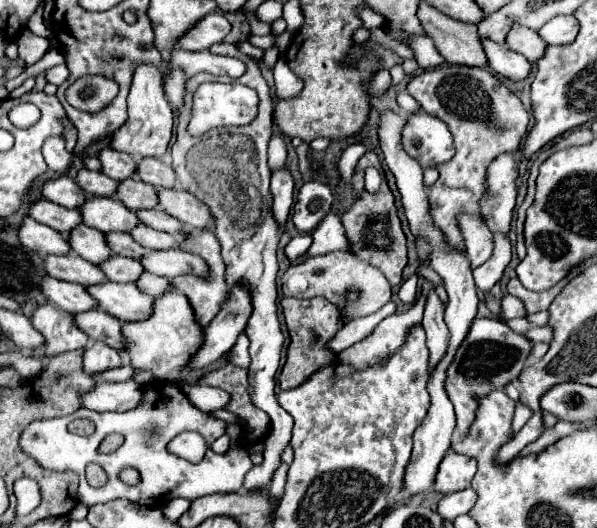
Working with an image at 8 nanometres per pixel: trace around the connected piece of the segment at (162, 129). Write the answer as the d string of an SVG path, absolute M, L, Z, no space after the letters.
M138 64L134 68L134 78L132 78L129 95L127 97L128 120L122 124L122 128L114 130L108 140L114 150L132 154L132 156L154 156L162 158L170 136L172 136L172 124L174 124L174 114L164 98L162 90L162 72L156 64Z

